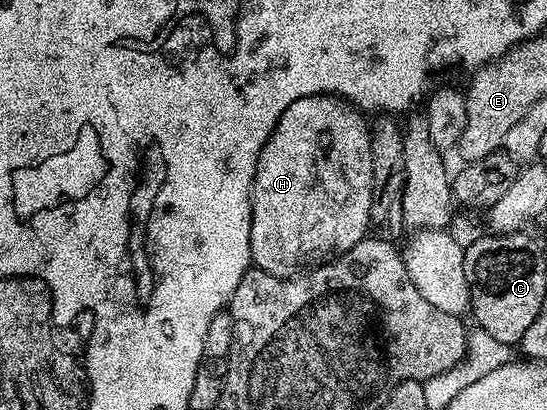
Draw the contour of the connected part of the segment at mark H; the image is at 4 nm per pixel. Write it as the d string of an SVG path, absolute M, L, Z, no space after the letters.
M312 95L295 101L283 113L283 117L275 125L267 145L259 153L257 172L253 178L253 208L251 209L251 263L258 271L266 271L280 279L293 277L298 274L297 267L312 269L320 267L322 263L328 263L330 259L351 249L360 239L366 238L365 231L371 224L373 213L373 186L371 185L371 127L366 116L358 111L352 103L336 95Z

